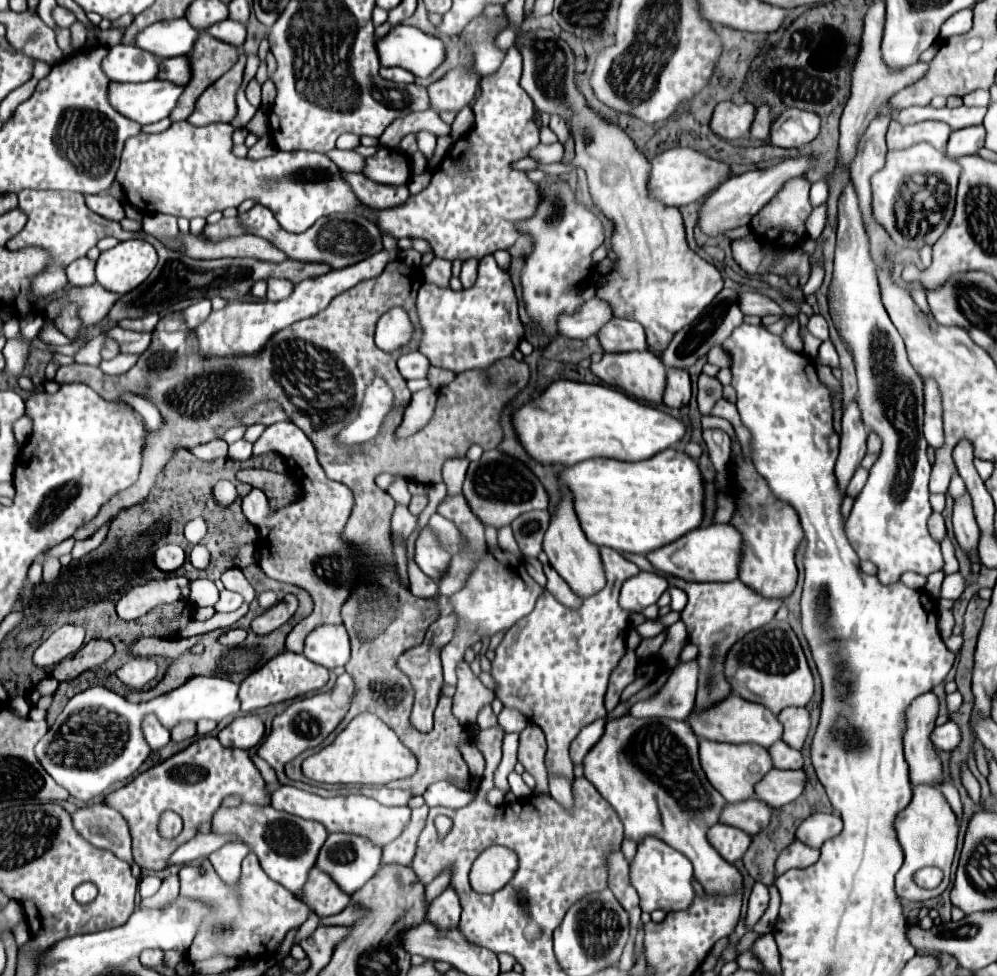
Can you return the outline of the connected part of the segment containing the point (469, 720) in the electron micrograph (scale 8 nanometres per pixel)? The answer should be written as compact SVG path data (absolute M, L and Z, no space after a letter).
M465 660L458 665L457 677L452 712L462 724L476 724L478 710L492 704L494 692L482 686L482 682L476 678Z

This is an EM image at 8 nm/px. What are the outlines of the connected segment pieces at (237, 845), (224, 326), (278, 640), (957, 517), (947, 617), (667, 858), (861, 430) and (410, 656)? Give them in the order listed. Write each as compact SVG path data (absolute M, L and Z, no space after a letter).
M228 842L220 850L212 852L208 858L218 872L218 876L228 884L234 884L240 878L240 864L246 858L250 848L244 842Z
M382 250L382 252L374 254L374 256L370 256L368 260L354 264L354 266L346 266L346 268L340 268L340 270L330 270L324 276L304 280L304 282L296 284L292 296L282 300L282 302L268 302L268 300L264 300L264 302L244 302L244 300L232 300L222 310L212 312L208 316L208 320L194 330L196 336L198 336L200 354L202 356L256 354L256 352L260 352L264 348L266 340L274 332L278 332L278 330L282 330L282 328L286 328L286 326L290 326L290 324L294 324L298 320L304 320L306 316L316 316L320 310L324 310L328 306L328 302L336 294L342 294L344 290L356 286L362 280L378 276L390 260L392 260L392 254Z
M284 586L284 588L286 588L286 592L294 592L294 594L298 596L298 600L300 600L300 606L298 606L296 614L294 614L286 624L282 624L278 630L274 630L274 632L270 632L270 634L266 634L266 636L254 636L254 632L250 630L250 620L262 612L262 608L258 606L258 600L254 600L252 606L250 606L250 612L234 624L236 628L244 628L244 630L248 632L248 636L246 636L246 640L240 644L240 648L238 648L238 646L236 646L236 648L222 646L222 644L218 642L218 632L216 632L216 630L210 632L210 634L200 636L200 642L204 644L206 650L204 650L202 654L186 652L186 654L182 654L182 656L174 658L172 664L166 668L164 680L158 682L158 686L154 688L154 696L162 696L162 694L166 694L166 692L170 692L170 690L174 690L174 688L178 688L178 686L182 686L182 684L184 684L186 680L190 680L192 676L216 676L216 678L226 678L226 680L232 680L232 682L240 684L248 674L252 674L254 670L262 668L262 666L264 666L268 660L272 660L276 654L284 652L284 640L286 640L288 632L290 632L300 620L304 620L304 618L312 612L312 598L308 596L306 590L300 590L300 588L296 588L296 586L290 586L290 590L288 590L288 586Z
M964 494L962 498L956 500L952 524L954 524L954 536L960 544L960 548L970 558L972 554L976 554L976 544L978 544L978 536L980 536L980 530L974 520L974 512L972 512L970 494Z
M942 610L942 612L940 612L938 628L940 628L940 636L942 636L942 638L952 636L952 628L954 628L954 616L952 616L952 612L950 612L950 610Z
M644 838L638 844L636 856L630 862L630 884L636 888L640 896L642 912L684 910L694 898L690 860L682 852L674 850L672 846L668 846L658 838Z
M852 402L846 406L844 416L842 416L842 436L840 436L840 456L838 456L838 466L836 478L838 478L838 490L842 490L842 496L846 494L846 486L856 472L858 464L862 462L866 454L866 438L868 430L862 424L858 404Z
M448 614L448 616L442 616L438 622L434 622L434 626L428 628L426 632L426 640L416 646L416 648L410 648L408 652L404 652L398 660L398 668L408 674L412 686L414 686L414 692L416 692L416 702L414 702L414 708L412 708L412 716L410 716L410 724L420 730L420 732L430 732L432 730L432 716L434 716L434 708L436 708L436 702L438 702L438 694L440 694L440 688L444 684L442 680L442 664L441 664L441 650L450 642L450 638L454 638L454 630L456 630L456 618L454 614Z

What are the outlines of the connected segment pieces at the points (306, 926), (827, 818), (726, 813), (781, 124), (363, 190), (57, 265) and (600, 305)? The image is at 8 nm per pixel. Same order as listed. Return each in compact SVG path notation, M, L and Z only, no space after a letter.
M312 914L312 916L310 916L310 918L308 918L308 920L299 928L294 944L298 944L301 940L308 938L316 928L318 928L318 916Z
M814 812L798 826L796 840L804 842L810 848L820 848L824 844L824 840L836 836L840 830L842 830L840 816Z
M748 798L746 802L738 802L738 806L726 804L726 810L722 810L720 822L740 828L752 836L768 826L770 814L772 814L770 806L766 806L756 798Z
M798 108L784 110L770 128L772 146L802 148L814 140L820 132L820 118L814 112L802 112Z
M342 172L346 174L346 182L354 188L354 194L358 194L358 200L364 206L370 206L372 210L382 210L390 206L398 206L398 202L406 202L410 196L406 186L384 186L368 180L364 174L356 172Z
M22 190L18 194L20 200L20 210L28 216L28 222L24 226L24 230L20 234L16 234L14 238L8 240L6 248L8 250L20 250L24 246L42 246L52 254L52 268L46 268L46 272L42 272L40 276L34 278L32 282L32 290L38 296L48 296L56 290L62 290L66 286L66 272L64 268L86 256L86 252L90 248L96 246L98 240L102 240L104 236L114 236L118 240L130 240L130 238L142 238L146 232L128 232L120 226L120 222L112 222L106 220L98 214L94 214L92 210L88 210L88 206L84 204L84 196L78 192L32 192L32 190Z
M590 298L582 302L582 308L578 308L574 314L558 316L558 334L566 338L584 340L596 334L610 318L612 318L610 306L600 298Z

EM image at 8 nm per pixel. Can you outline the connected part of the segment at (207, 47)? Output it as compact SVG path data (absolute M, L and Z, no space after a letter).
M202 32L198 42L194 42L194 50L186 56L188 62L192 62L192 76L182 90L182 98L178 98L178 106L174 106L168 116L172 122L186 120L192 114L198 96L232 68L238 58L238 48Z

